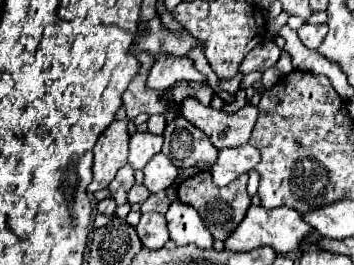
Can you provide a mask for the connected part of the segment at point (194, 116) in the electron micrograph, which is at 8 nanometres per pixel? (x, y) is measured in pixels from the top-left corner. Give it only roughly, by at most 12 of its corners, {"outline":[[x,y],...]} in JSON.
{"outline":[[183,100],[183,116],[219,150],[247,144],[257,106],[227,114]]}

